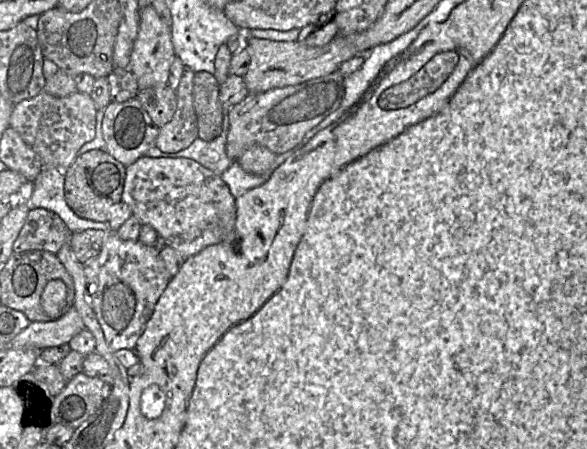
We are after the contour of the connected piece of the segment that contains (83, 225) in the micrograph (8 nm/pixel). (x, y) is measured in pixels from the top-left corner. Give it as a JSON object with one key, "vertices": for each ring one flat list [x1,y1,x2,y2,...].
{"vertices":[[43,167,19,199,27,202,30,208,44,208,56,213,73,233,86,229,113,231,108,221,95,222,78,217,65,200,64,182,64,169]]}

